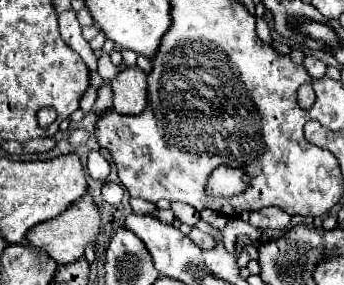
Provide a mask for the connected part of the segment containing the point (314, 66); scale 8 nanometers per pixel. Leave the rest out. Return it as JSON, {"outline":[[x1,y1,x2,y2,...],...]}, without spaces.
{"outline":[[305,55,303,59,303,67,307,69,307,73,311,73,311,77,323,77,325,75,325,63,321,63,317,57,313,55]]}

